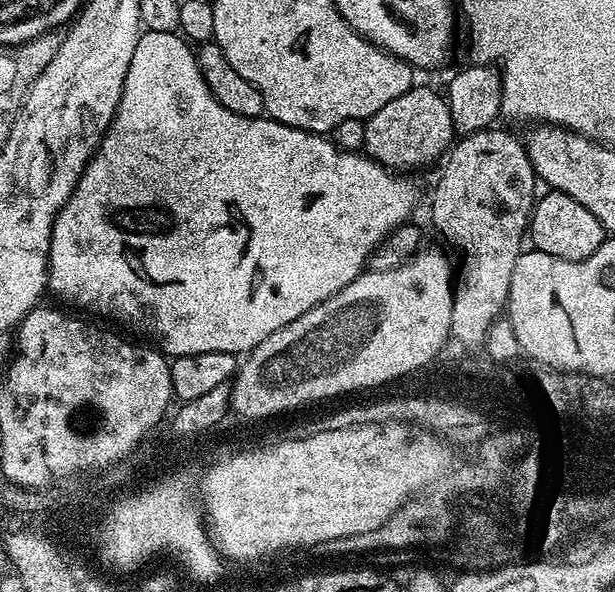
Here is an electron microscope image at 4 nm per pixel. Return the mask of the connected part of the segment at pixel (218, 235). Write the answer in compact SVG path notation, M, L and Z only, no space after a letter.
M146 29L142 31L140 41L136 41L136 53L132 53L132 61L128 65L124 89L114 114L114 120L110 122L110 127L107 129L106 134L102 136L102 141L98 144L97 151L94 152L89 163L83 169L80 181L74 191L68 197L66 204L58 211L57 217L54 218L54 228L50 234L50 254L48 256L48 287L51 292L54 290L60 298L67 299L74 307L83 307L84 310L91 311L94 315L107 315L108 318L115 319L116 322L123 323L124 326L131 327L132 330L139 331L142 335L151 335L155 339L153 342L167 356L177 357L179 355L191 355L192 353L219 351L220 353L228 353L238 357L243 353L249 353L253 347L260 345L260 341L264 341L264 337L276 333L276 329L284 329L284 325L296 321L296 317L308 313L308 309L320 305L325 299L332 297L340 289L344 289L344 285L348 285L356 276L363 274L370 256L374 253L374 248L391 231L402 226L403 223L411 218L410 210L414 207L414 191L402 179L405 178L391 173L381 163L377 163L377 161L367 157L365 154L353 151L339 151L325 134L301 131L295 127L277 123L275 119L269 117L256 119L240 117L236 113L232 113L232 109L224 109L224 105L220 105L220 101L216 101L216 97L212 97L212 93L200 73L195 48L181 34L174 31L151 31Z

